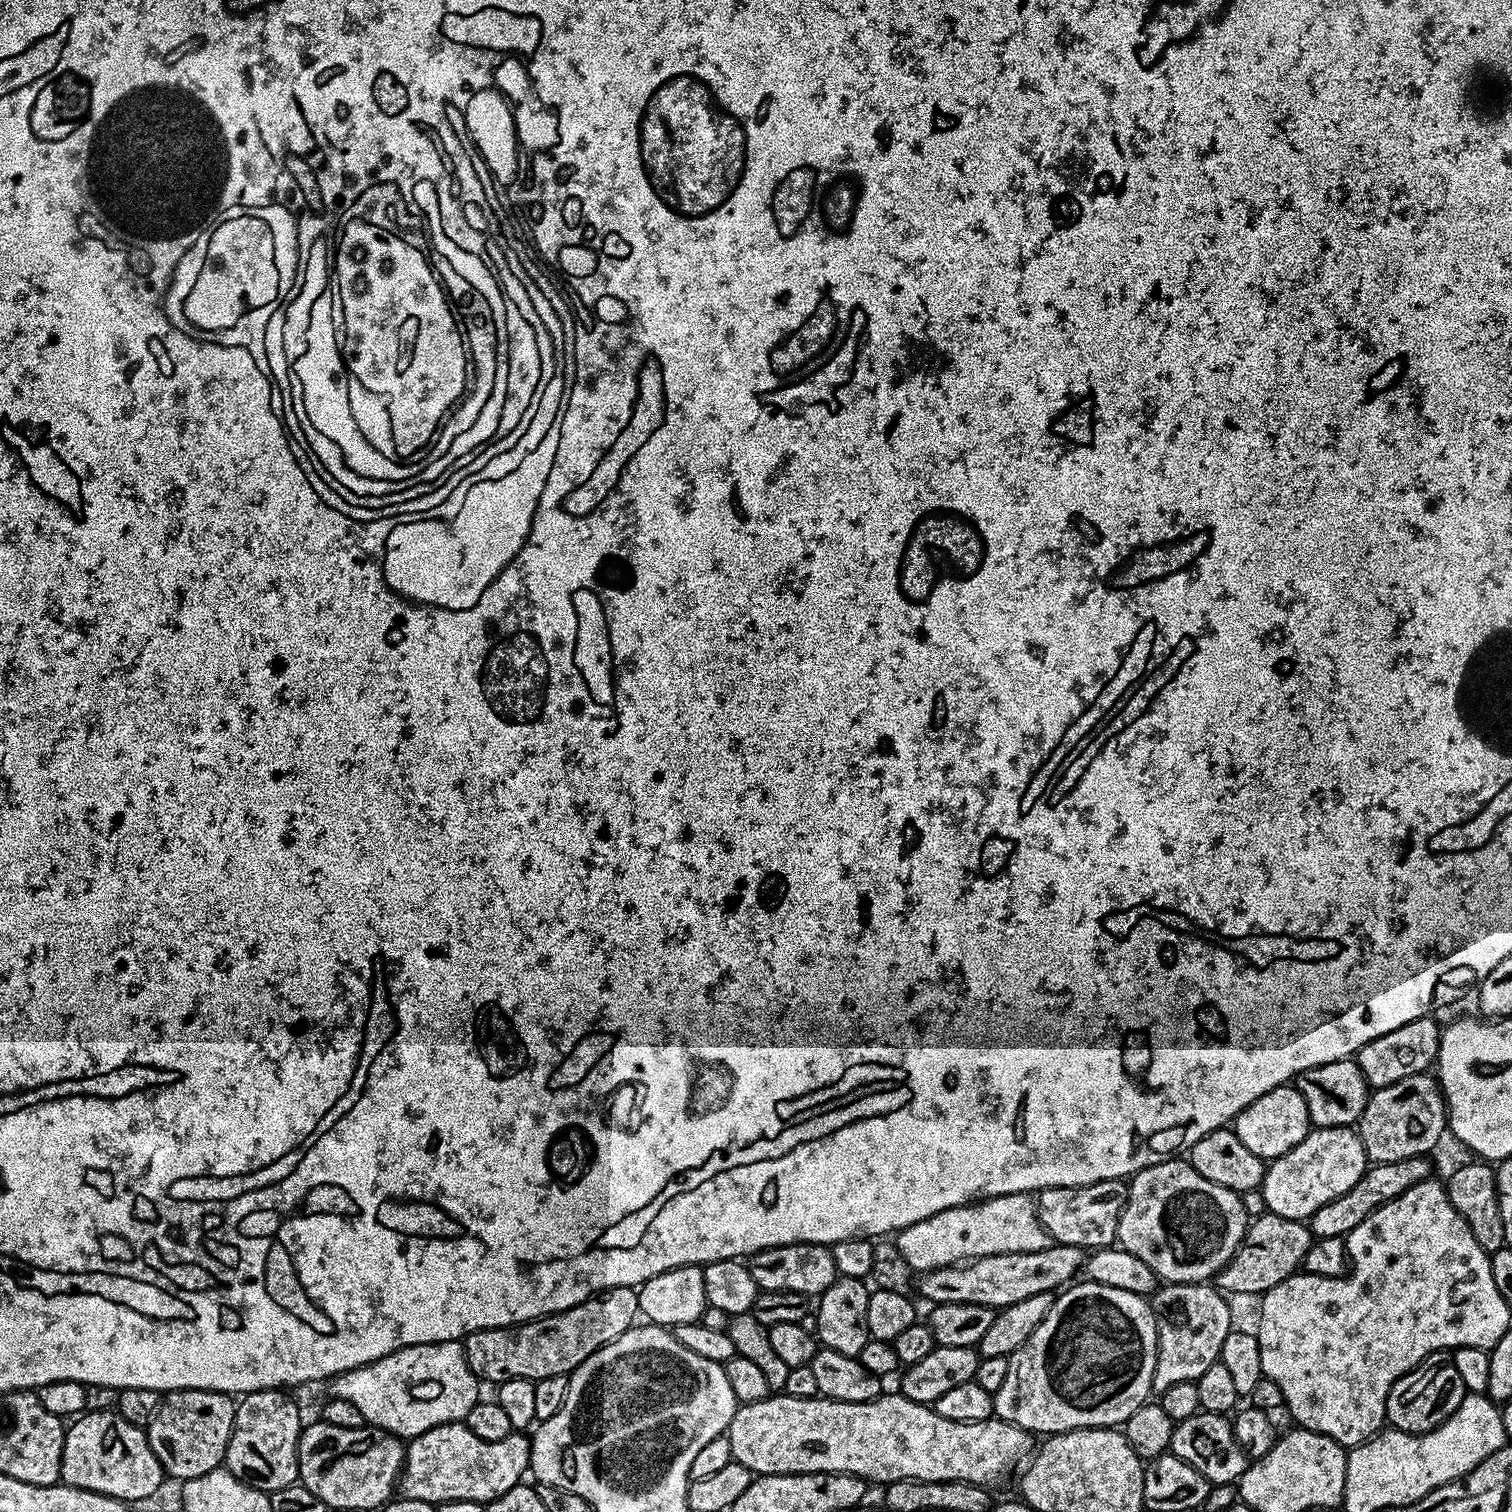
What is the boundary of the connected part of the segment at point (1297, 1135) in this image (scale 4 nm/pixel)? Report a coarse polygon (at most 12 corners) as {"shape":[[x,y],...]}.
{"shape":[[1291,1083],[1262,1094],[1234,1121],[1238,1138],[1265,1162],[1313,1127]]}

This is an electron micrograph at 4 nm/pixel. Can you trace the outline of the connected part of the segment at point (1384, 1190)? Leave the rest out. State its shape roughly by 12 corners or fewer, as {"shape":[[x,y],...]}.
{"shape":[[1428,1156],[1372,1164],[1318,1206],[1313,1237],[1347,1237],[1374,1210],[1433,1175]]}

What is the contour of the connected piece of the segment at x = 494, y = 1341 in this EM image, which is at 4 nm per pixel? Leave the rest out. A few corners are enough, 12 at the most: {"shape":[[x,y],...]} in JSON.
{"shape":[[636,1288],[462,1341],[477,1381],[568,1376],[637,1323]]}

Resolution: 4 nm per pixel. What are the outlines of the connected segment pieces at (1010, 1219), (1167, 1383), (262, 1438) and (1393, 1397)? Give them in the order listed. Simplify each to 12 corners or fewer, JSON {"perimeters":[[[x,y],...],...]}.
{"perimeters":[[[1023,1192],[942,1210],[899,1229],[917,1273],[1050,1237]],[[1211,1283],[1151,1293],[1152,1391],[1220,1359],[1232,1308]],[[236,1404],[223,1467],[269,1494],[300,1479],[299,1406]],[[1431,1352],[1390,1390],[1387,1423],[1434,1430],[1466,1389],[1451,1355]]]}

